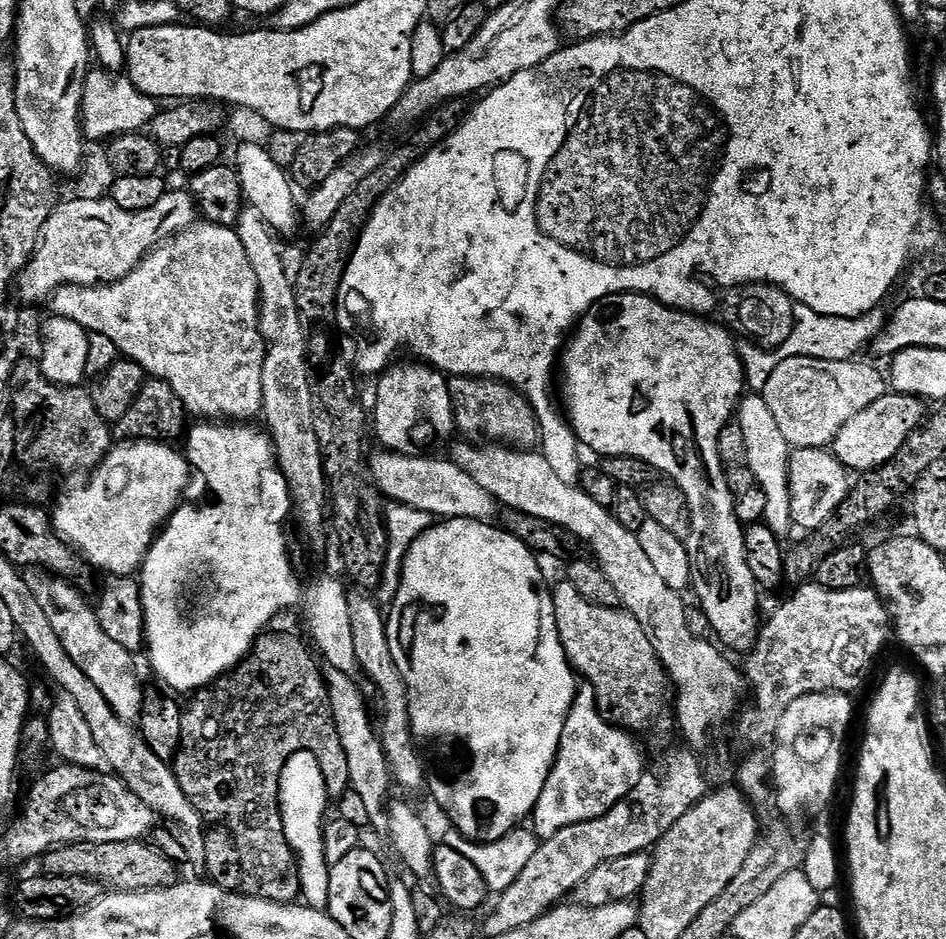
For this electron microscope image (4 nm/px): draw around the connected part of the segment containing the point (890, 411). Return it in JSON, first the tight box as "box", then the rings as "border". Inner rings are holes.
{"box":[830,394,918,474],"border":[[[899,394],[877,395],[866,410],[854,414],[837,430],[830,445],[830,451],[836,455],[836,460],[844,468],[849,468],[852,474],[870,471],[882,466],[898,452],[901,445],[918,427],[916,420],[917,401],[910,396]]]}

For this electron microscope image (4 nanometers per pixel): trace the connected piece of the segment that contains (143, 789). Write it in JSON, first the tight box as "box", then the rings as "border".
{"box":[38,640,208,874],"border":[[[43,640],[38,652],[39,657],[48,658],[46,668],[52,664],[54,672],[60,683],[59,689],[52,700],[55,700],[50,715],[46,718],[46,732],[50,736],[54,733],[54,726],[62,724],[66,734],[76,731],[80,736],[85,735],[85,726],[80,724],[80,714],[88,726],[90,736],[94,742],[93,747],[100,750],[105,760],[122,776],[129,790],[134,792],[150,809],[158,812],[166,818],[175,818],[184,833],[181,834],[180,846],[184,850],[191,866],[198,874],[207,873],[208,855],[205,850],[205,842],[196,832],[198,814],[193,805],[185,796],[181,788],[181,781],[177,778],[173,767],[165,760],[158,758],[149,748],[148,740],[138,733],[130,732],[130,728],[119,720],[111,709],[104,696],[92,684],[86,684],[66,662],[64,656],[58,650],[58,644],[54,640]]]}

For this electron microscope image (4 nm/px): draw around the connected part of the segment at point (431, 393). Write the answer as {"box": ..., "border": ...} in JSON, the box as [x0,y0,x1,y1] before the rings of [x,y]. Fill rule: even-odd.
{"box":[370,364,454,456],"border":[[[396,364],[379,373],[376,384],[376,401],[370,404],[370,428],[380,439],[380,448],[414,456],[435,438],[436,432],[444,436],[454,428],[454,409],[445,377],[434,374],[427,366]],[[416,367],[416,368],[415,368]]]}

